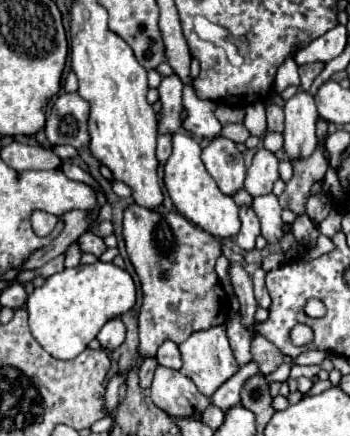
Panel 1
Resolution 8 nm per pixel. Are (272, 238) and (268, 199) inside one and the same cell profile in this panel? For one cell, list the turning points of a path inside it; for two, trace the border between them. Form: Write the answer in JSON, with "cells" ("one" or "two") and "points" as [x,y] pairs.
{"cells":"one","points":[[268,219]]}

